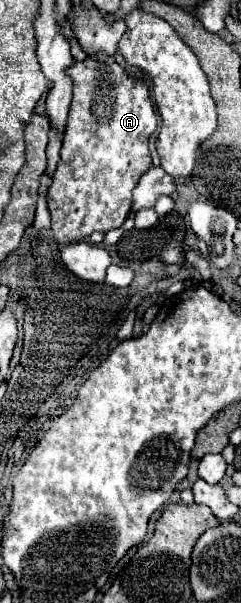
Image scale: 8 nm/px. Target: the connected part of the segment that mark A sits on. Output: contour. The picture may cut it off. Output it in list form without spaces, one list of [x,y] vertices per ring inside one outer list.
[[[105,51],[87,55],[83,61],[73,61],[65,73],[73,79],[73,101],[69,107],[69,119],[65,127],[61,159],[47,193],[47,205],[51,213],[51,229],[59,245],[71,245],[85,241],[91,233],[107,233],[119,229],[131,209],[131,191],[137,187],[141,175],[153,165],[149,157],[147,141],[157,127],[157,117],[153,115],[153,103],[149,97],[149,87],[143,79],[131,77],[113,55]]]

